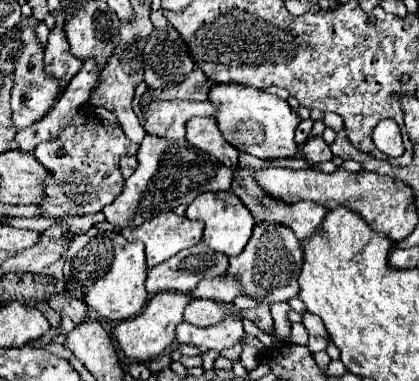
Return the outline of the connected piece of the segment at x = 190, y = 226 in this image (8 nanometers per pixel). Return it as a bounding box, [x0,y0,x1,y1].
[122,213,204,269]

